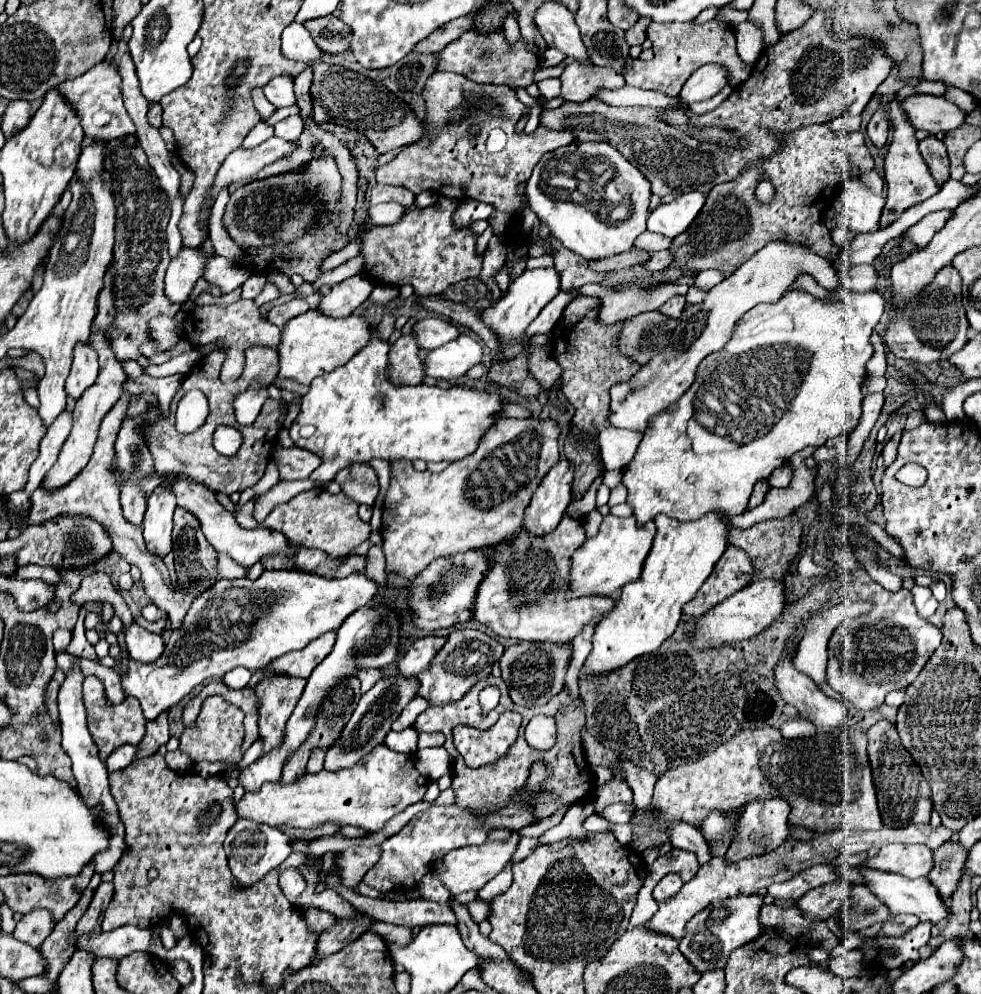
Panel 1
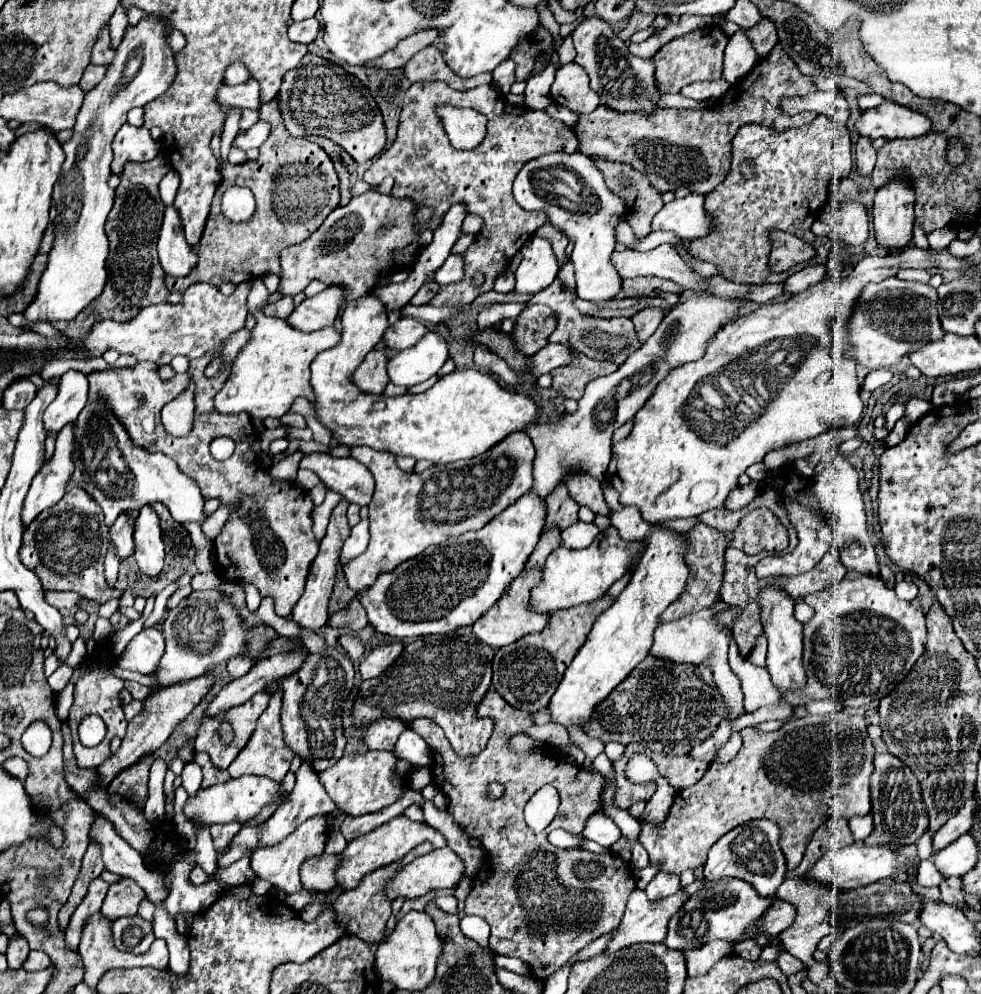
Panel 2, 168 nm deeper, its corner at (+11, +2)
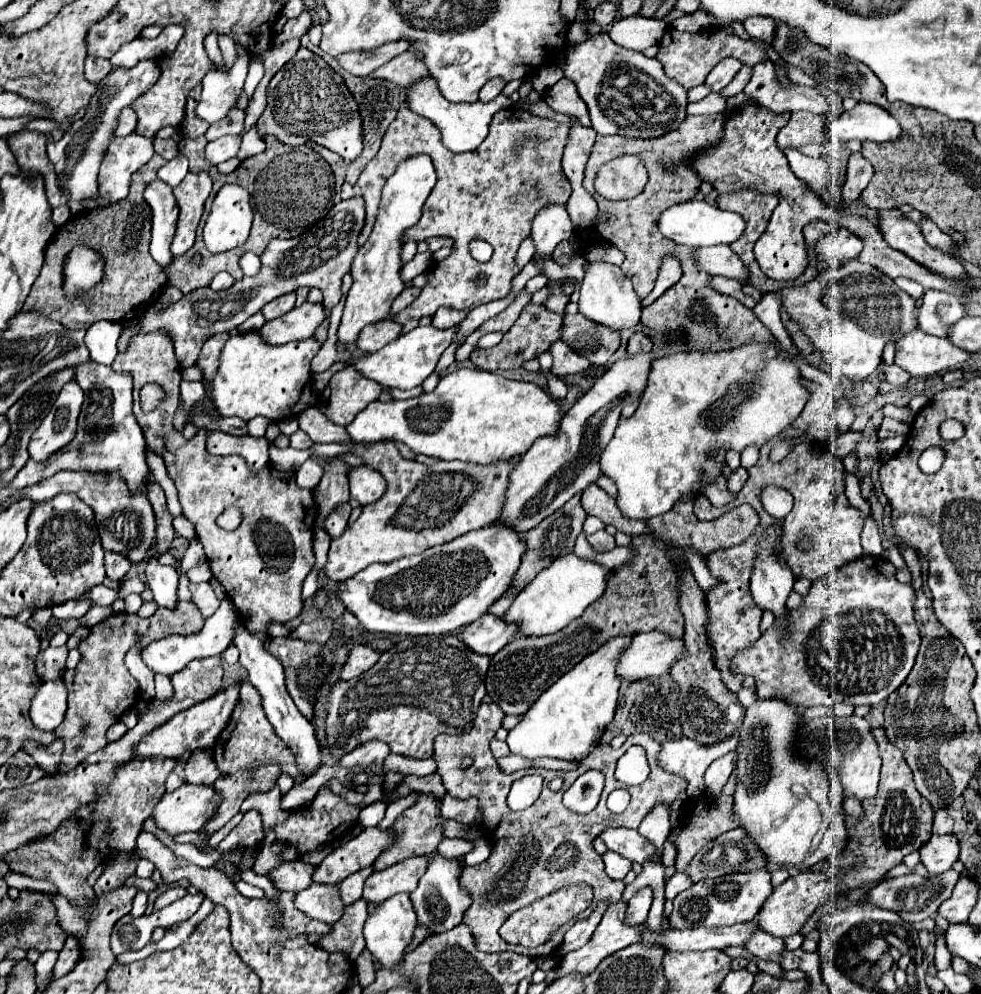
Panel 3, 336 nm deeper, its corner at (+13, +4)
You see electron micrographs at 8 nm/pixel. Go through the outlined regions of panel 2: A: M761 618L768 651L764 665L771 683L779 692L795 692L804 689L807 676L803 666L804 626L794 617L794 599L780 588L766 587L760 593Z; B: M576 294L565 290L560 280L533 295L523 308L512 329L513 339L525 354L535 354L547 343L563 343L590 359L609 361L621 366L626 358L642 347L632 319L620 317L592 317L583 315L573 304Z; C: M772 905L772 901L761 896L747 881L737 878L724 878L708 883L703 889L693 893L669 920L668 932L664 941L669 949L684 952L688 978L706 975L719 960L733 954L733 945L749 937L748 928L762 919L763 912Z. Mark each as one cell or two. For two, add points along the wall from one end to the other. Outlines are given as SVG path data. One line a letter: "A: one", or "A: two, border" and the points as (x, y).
A: one
B: two, border (528, 304), (545, 303), (552, 308), (556, 323), (554, 329), (547, 337), (548, 342)
C: two, border (733, 943), (723, 939), (708, 940), (701, 946), (684, 952)

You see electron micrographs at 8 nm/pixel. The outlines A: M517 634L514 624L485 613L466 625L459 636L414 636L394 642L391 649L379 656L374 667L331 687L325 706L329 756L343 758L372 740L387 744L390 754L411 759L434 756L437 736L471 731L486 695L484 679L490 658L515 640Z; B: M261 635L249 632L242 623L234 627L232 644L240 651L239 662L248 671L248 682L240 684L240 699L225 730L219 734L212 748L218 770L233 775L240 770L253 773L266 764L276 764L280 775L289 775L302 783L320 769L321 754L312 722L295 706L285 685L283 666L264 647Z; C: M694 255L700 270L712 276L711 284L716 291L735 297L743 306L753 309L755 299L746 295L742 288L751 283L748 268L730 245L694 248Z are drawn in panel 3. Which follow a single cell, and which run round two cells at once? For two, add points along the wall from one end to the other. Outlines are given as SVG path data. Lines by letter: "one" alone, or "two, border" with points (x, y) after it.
A: two, border (458, 636), (471, 650), (489, 658)
B: two, border (247, 683), (251, 683), (258, 690), (266, 719), (290, 749), (297, 766), (307, 776)
C: two, border (712, 276), (722, 275), (727, 278), (733, 278), (741, 286)

